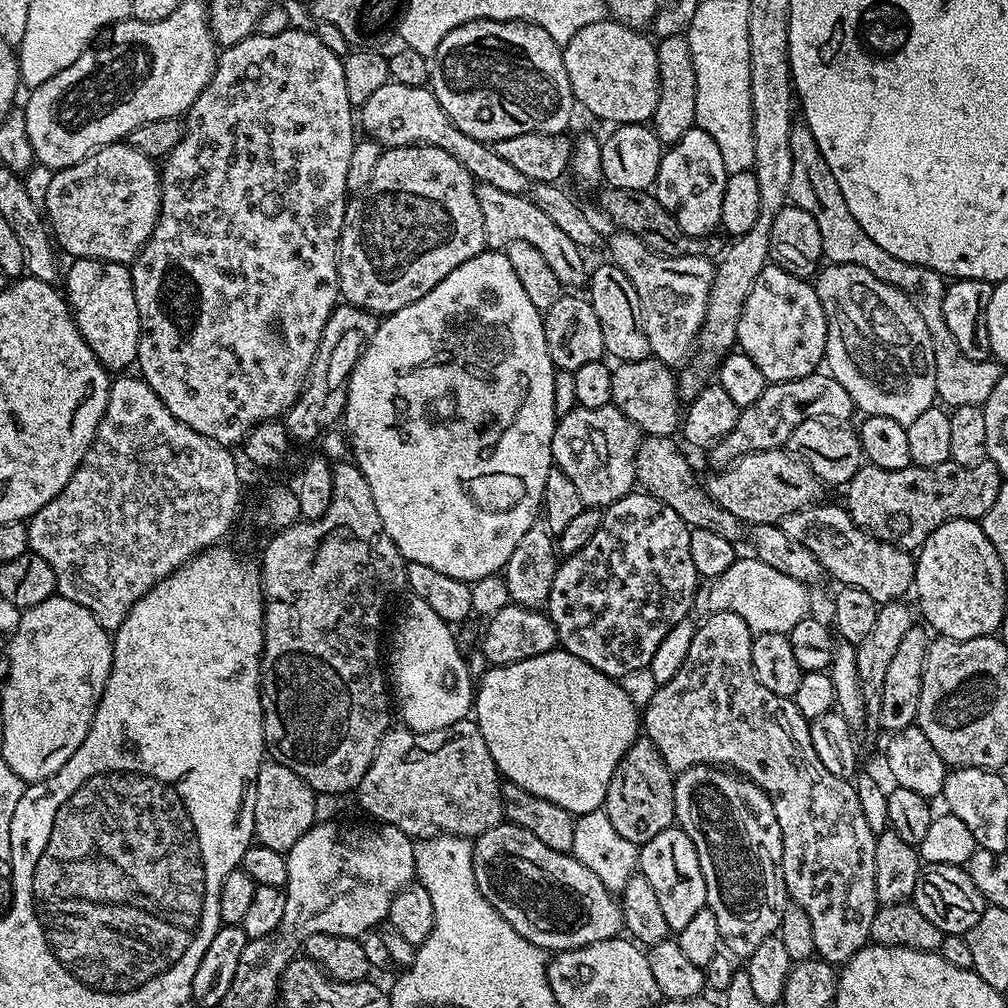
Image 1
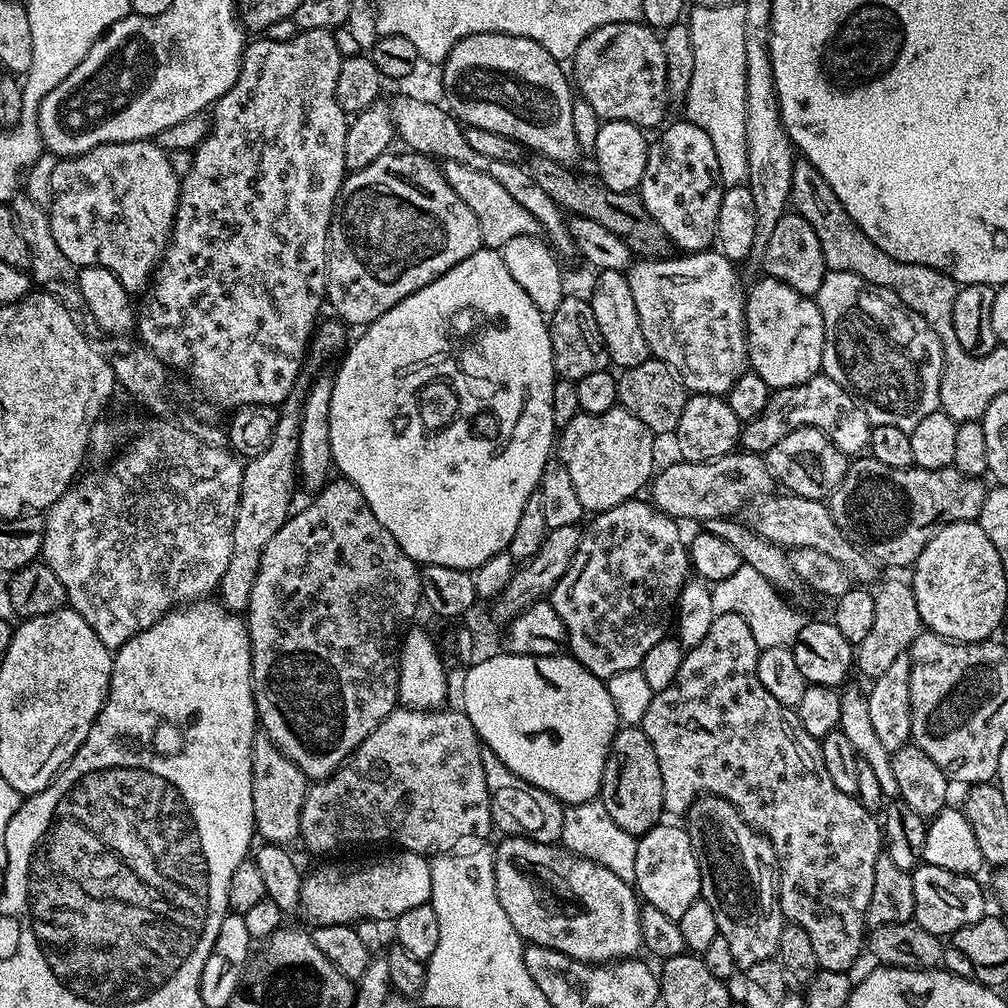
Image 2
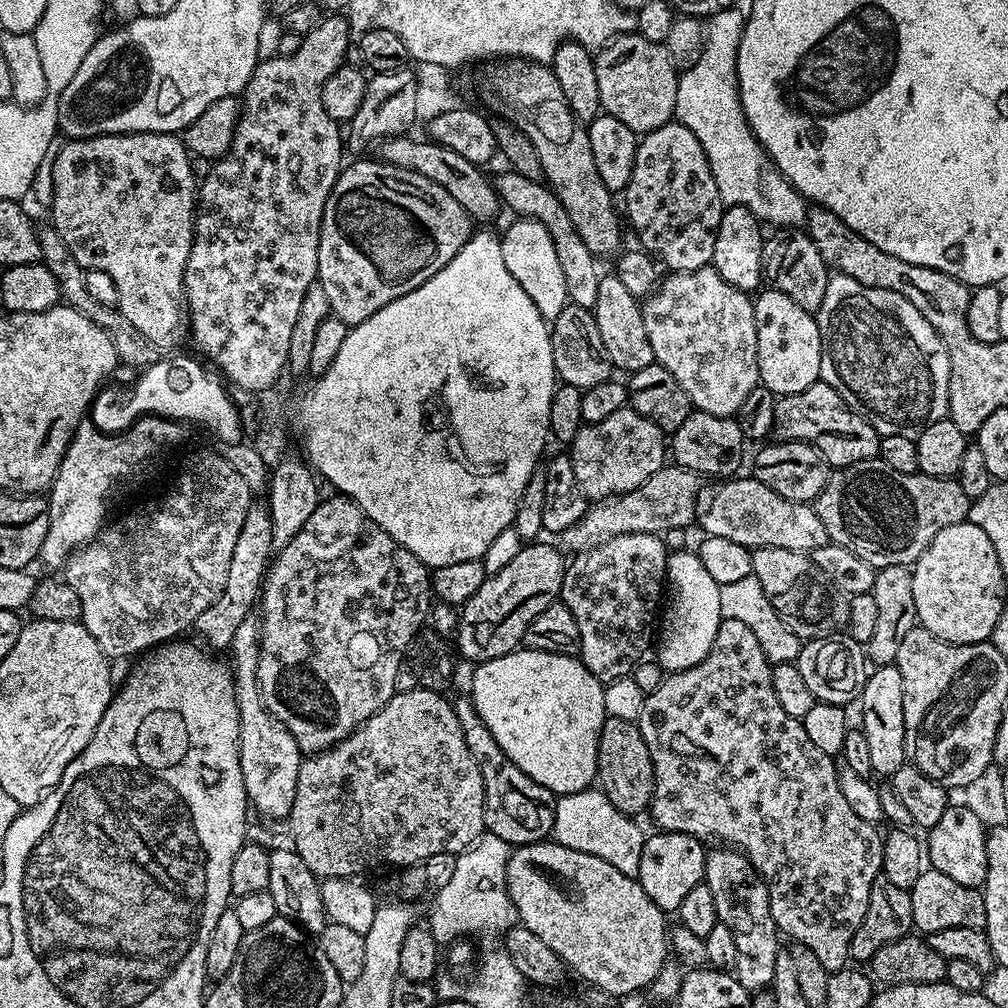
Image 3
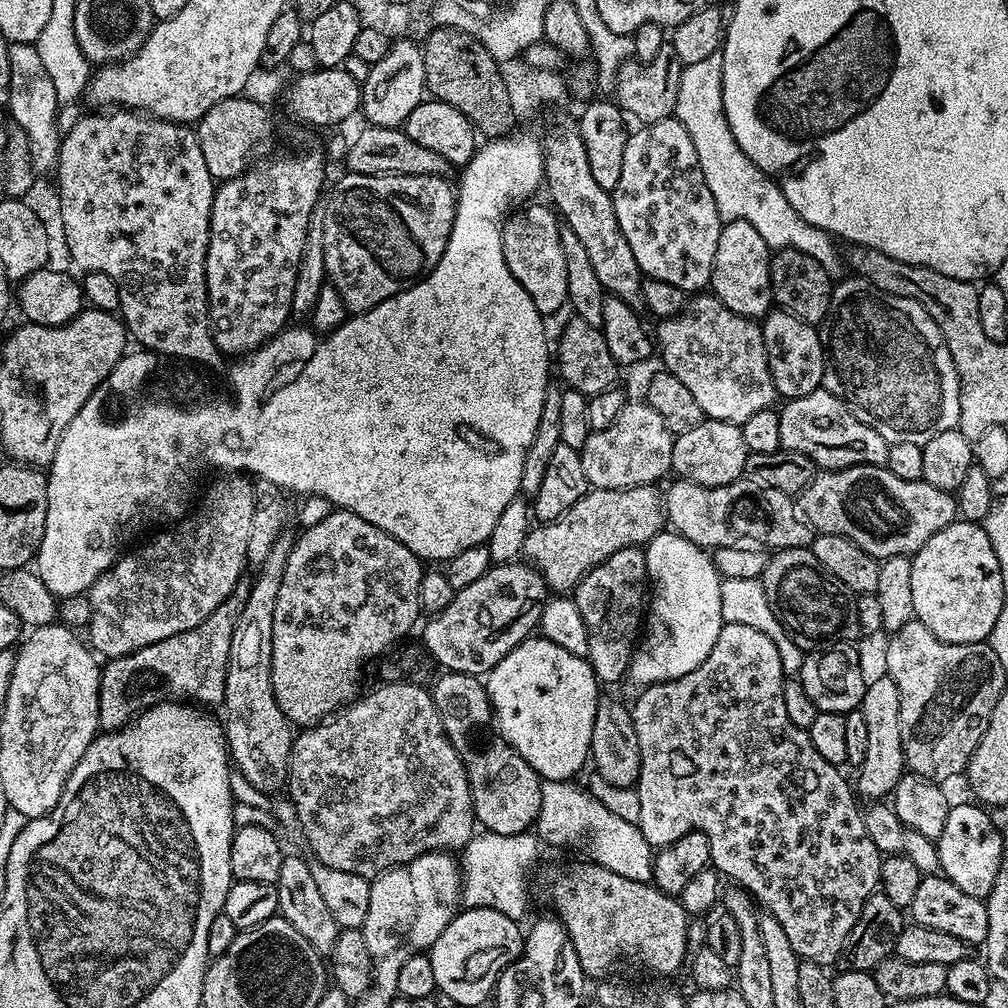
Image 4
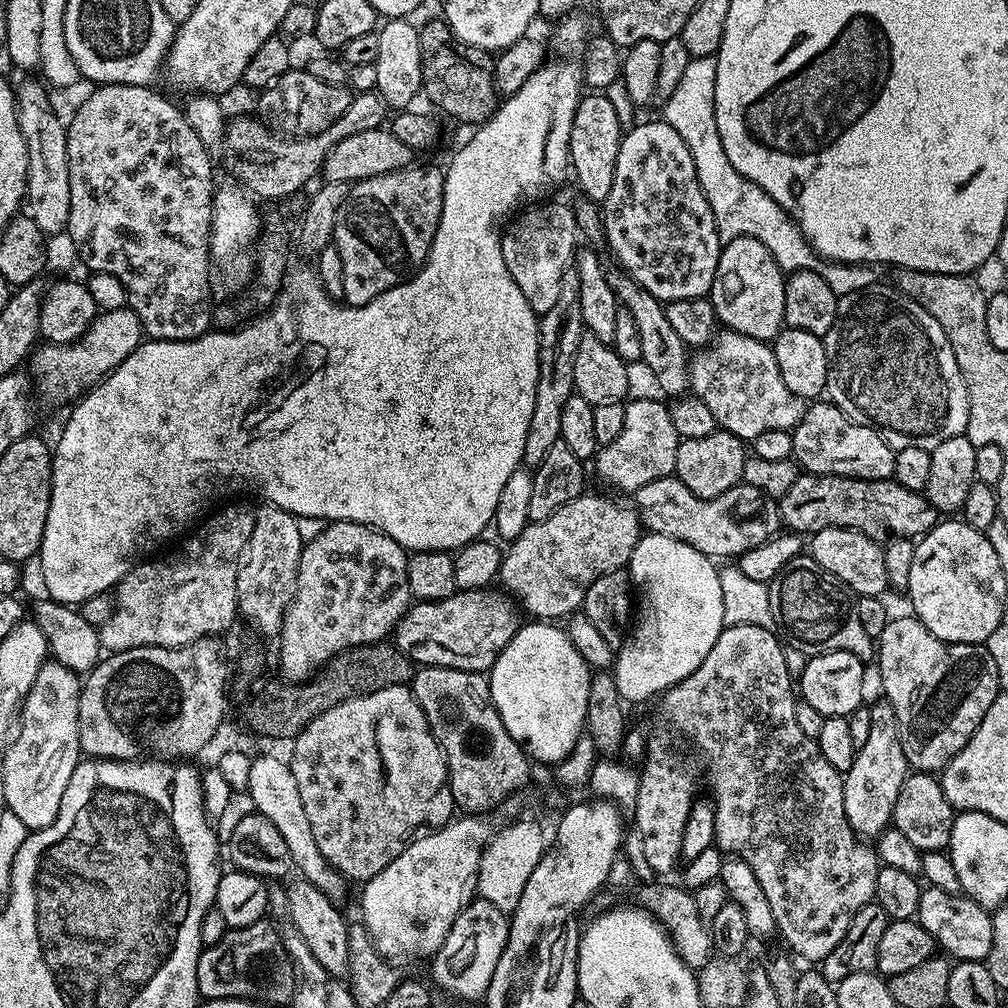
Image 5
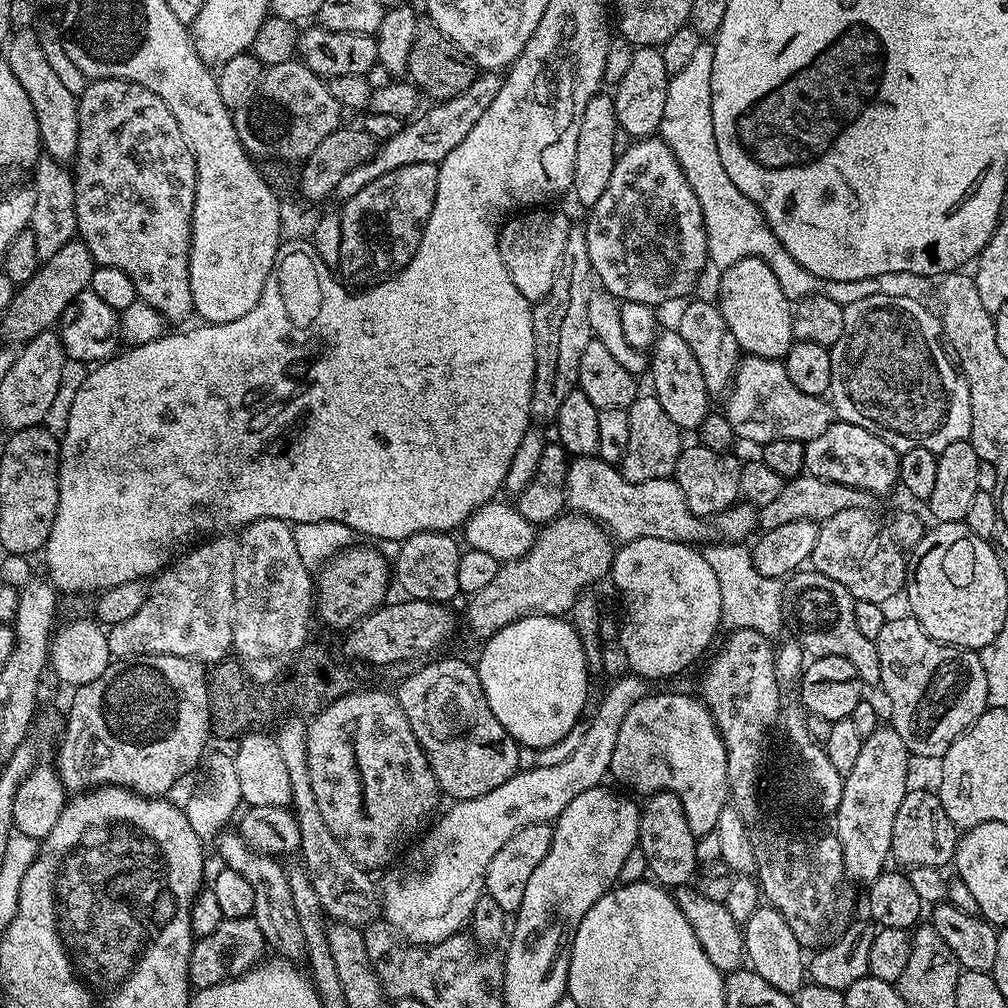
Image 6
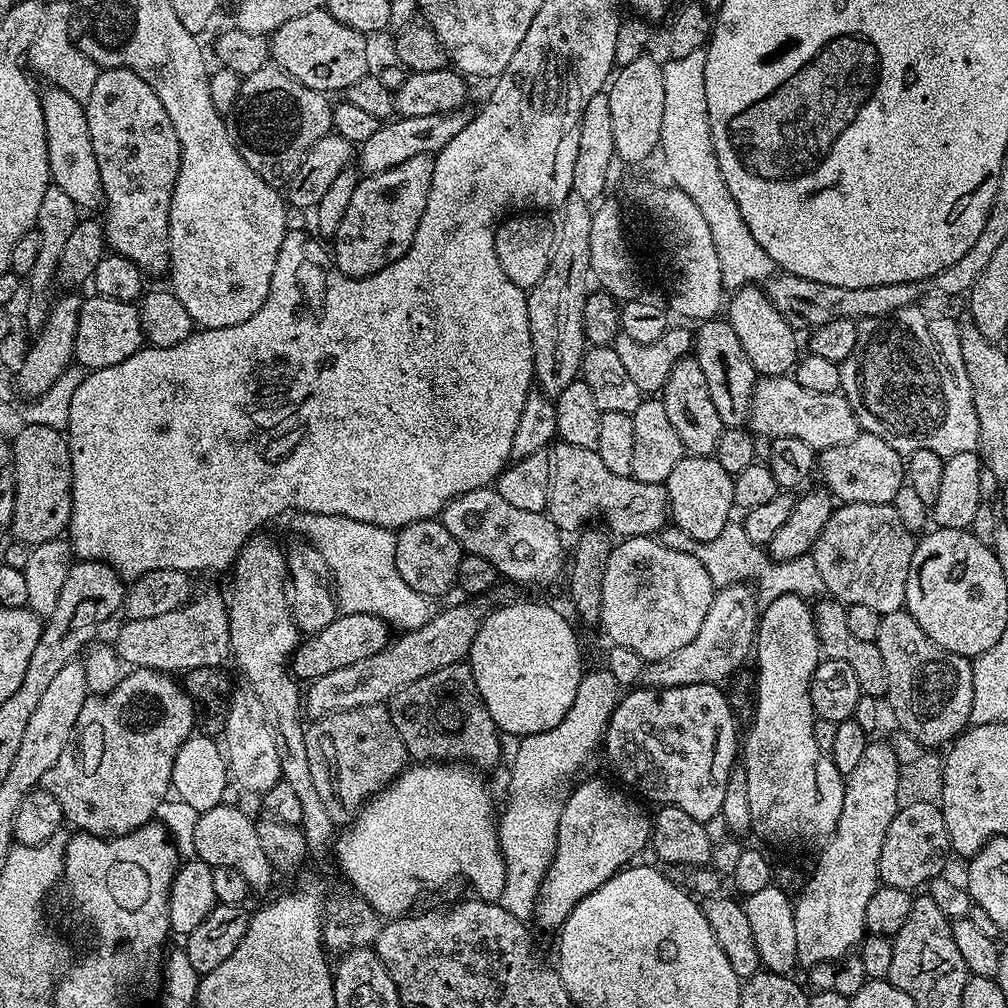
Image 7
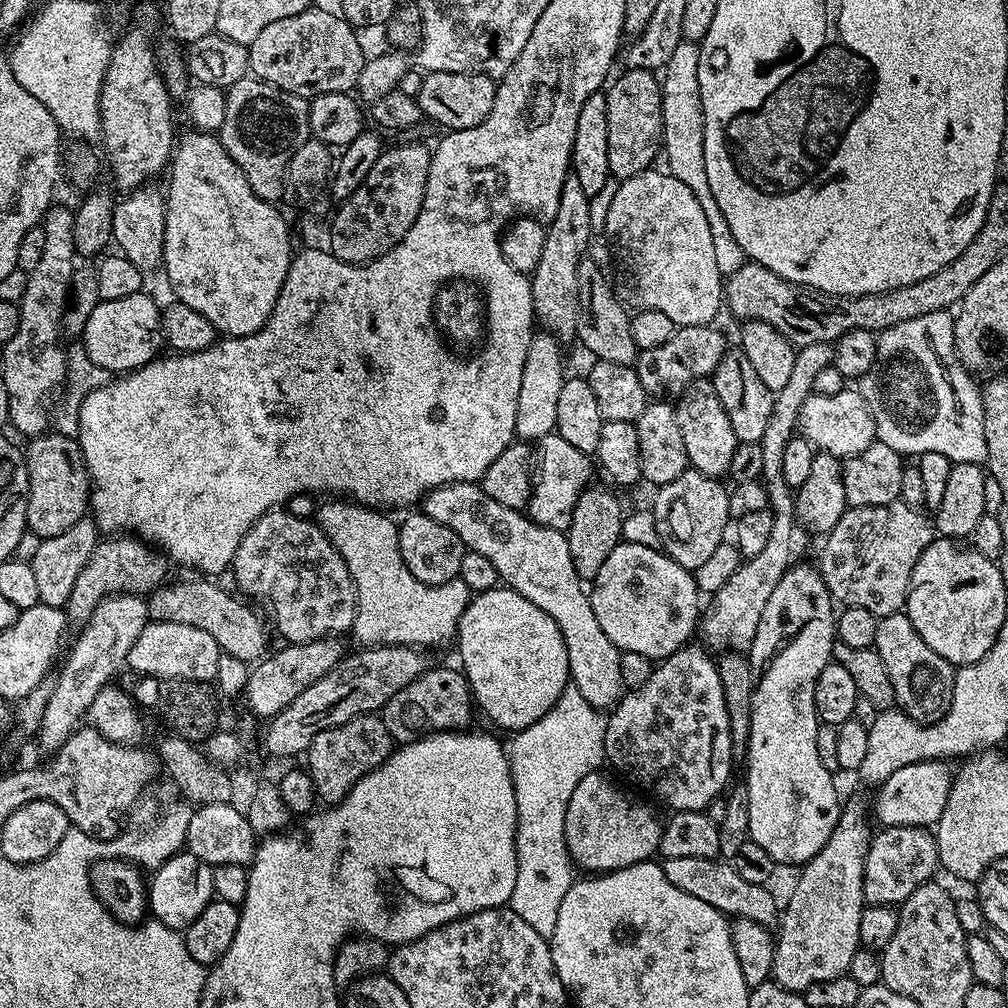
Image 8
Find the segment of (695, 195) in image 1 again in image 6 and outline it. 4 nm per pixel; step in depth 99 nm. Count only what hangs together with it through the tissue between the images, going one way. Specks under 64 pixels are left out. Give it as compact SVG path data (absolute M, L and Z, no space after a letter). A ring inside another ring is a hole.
M640 138L629 144L632 145L625 152L623 149L617 155L614 162L614 174L610 174L610 182L606 186L606 191L602 193L602 198L598 198L596 205L587 213L588 224L586 223L584 228L584 237L595 279L598 281L599 287L610 290L610 294L614 294L616 299L621 302L629 300L630 302L661 306L660 304L666 303L667 300L681 299L680 301L683 301L689 295L687 292L699 282L700 275L704 272L704 264L709 263L702 206L698 206L698 198L694 198L694 190L690 190L690 182L686 182L686 174L682 174L682 166L678 166L667 142L659 138Z

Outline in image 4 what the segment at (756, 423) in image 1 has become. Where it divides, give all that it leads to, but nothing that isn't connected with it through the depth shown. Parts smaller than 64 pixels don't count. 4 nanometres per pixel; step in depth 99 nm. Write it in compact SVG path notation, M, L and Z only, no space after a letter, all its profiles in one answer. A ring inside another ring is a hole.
M821 386L802 398L787 401L779 409L778 427L782 433L781 449L785 452L806 454L820 470L849 468L859 464L887 465L888 443L866 422L858 422L844 401Z

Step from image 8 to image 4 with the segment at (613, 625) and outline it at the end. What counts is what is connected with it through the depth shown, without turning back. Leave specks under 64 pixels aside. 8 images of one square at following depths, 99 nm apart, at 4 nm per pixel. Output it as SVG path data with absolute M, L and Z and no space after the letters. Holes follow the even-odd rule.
M661 530L653 540L649 540L644 548L647 583L650 585L650 603L646 608L646 619L642 625L642 635L632 653L632 661L628 664L629 681L647 686L661 684L674 678L682 678L682 674L690 674L702 662L706 662L706 654L714 650L714 642L718 642L718 634L725 624L722 618L722 594L720 593L721 574L716 569L711 555L686 537L679 536L671 530Z

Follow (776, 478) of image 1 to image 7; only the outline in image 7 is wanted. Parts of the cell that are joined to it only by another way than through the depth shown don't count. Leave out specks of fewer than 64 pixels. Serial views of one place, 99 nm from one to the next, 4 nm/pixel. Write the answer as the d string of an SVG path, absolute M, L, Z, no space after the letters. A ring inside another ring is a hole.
M464 602L456 604L445 612L437 611L432 619L421 628L405 631L398 640L393 639L387 647L378 654L370 654L370 658L362 658L362 662L354 662L354 666L342 666L342 670L334 670L334 674L326 674L322 678L311 681L302 696L302 708L312 720L321 720L342 710L361 708L371 704L384 704L391 701L394 694L398 694L410 682L418 682L418 678L426 678L426 674L434 674L434 670L446 670L446 666L459 664L468 660L468 651L472 648L474 638L480 629L486 615L486 608L480 602Z

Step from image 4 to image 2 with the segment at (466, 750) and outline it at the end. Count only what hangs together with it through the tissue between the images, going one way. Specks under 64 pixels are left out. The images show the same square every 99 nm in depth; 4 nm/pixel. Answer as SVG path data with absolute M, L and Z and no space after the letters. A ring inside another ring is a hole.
M482 747L482 770L486 770L486 790L490 794L492 823L501 833L509 836L525 836L539 844L556 844L563 834L565 805L555 800L546 790L518 778L494 750Z

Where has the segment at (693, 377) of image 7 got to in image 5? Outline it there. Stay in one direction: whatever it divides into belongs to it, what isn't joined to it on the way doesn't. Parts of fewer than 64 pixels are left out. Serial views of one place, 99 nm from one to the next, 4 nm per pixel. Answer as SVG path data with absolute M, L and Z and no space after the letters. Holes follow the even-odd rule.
M623 270L608 272L610 290L614 290L619 307L623 311L634 314L634 323L638 326L638 338L642 342L640 360L648 367L650 375L656 379L656 384L665 392L668 398L680 398L689 391L688 365L690 363L690 349L678 338L674 326L666 319L664 304L654 294L650 294L642 286L630 279Z

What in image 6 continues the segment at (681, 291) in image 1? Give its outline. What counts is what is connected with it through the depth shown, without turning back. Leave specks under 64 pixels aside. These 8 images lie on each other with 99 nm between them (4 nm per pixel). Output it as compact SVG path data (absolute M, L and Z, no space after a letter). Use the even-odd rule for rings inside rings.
M745 355L736 365L726 398L726 415L735 435L755 446L769 444L778 438L807 442L818 438L818 434L834 422L831 403L818 396L802 394L802 390L790 382L790 374L786 374L780 360Z

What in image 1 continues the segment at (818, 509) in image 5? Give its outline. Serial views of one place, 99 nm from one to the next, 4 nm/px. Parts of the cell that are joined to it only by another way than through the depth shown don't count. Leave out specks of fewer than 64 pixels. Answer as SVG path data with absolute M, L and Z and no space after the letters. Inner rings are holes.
M987 458L974 466L962 466L951 459L938 466L909 466L902 470L882 470L882 466L864 462L846 485L846 507L852 521L877 540L893 544L895 548L919 550L926 542L926 538L930 538L930 534L934 534L934 530L938 530L938 526L942 526L948 520L983 520L986 510L994 506L994 498L998 498L1001 483L1002 477L998 467Z

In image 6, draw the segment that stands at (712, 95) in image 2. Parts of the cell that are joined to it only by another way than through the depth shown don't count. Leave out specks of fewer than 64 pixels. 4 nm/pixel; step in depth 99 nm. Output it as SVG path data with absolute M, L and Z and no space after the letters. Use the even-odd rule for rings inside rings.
M701 42L698 50L694 50L690 63L682 66L682 70L671 73L670 87L666 90L666 110L662 110L658 133L659 139L670 146L678 166L682 166L682 174L686 174L686 182L690 182L690 190L694 190L694 198L698 198L698 206L702 206L709 261L713 265L716 263L717 269L723 270L747 256L762 258L774 270L790 302L801 300L803 296L819 294L843 306L885 291L885 281L880 278L838 282L810 274L810 270L794 262L782 242L773 234L760 212L760 207L750 202L750 198L746 198L746 194L742 194L742 190L738 190L738 186L730 182L730 174L726 174L722 167L722 158L718 158L718 142L714 138L710 90L713 70L714 47L711 43Z

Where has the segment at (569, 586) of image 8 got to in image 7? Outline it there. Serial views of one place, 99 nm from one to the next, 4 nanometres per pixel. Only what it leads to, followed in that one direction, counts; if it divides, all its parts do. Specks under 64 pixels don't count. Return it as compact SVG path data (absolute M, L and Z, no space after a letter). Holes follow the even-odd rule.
M495 487L470 490L454 498L449 504L445 504L444 511L438 519L457 539L465 553L478 554L478 558L486 558L486 562L490 562L490 566L494 566L496 573L503 579L505 576L516 584L537 584L540 588L548 588L551 584L559 582L560 575L561 580L565 575L566 556L564 560L564 548L560 545L560 529L554 526L554 522L544 512L518 510L515 506L510 506L510 502L506 502L506 498L502 498L502 494L498 494Z

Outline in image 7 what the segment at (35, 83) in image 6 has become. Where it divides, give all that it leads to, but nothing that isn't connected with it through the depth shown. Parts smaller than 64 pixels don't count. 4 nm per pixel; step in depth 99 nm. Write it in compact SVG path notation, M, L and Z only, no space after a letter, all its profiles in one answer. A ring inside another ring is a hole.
M49 87L40 97L43 122L46 125L46 146L49 177L53 185L65 191L79 209L99 209L104 203L101 174L90 143L84 104L61 88Z

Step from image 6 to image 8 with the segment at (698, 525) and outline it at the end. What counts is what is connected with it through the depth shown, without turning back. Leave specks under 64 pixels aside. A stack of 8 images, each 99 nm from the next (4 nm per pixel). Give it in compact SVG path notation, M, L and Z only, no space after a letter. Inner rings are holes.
M543 436L538 442L538 455L534 460L532 496L526 509L528 517L536 524L567 533L575 503L585 488L593 483L592 468L594 472L594 460L589 453L570 446L570 442L561 436Z

